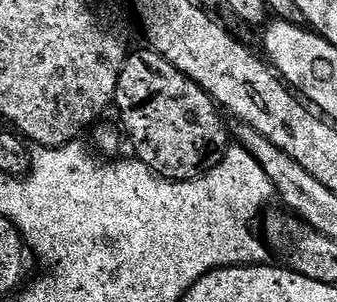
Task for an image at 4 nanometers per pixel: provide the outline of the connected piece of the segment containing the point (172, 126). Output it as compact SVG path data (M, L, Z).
M143 49L136 50L133 54L131 51L125 57L124 67L118 76L114 110L120 113L119 125L127 141L132 141L132 146L136 149L135 157L146 164L156 177L168 178L171 182L189 182L201 178L224 159L224 153L230 145L230 126L228 130L221 107L217 106L205 90L198 88L194 80L182 76L182 72L178 72L178 68L170 64L170 60L166 60L155 50Z

